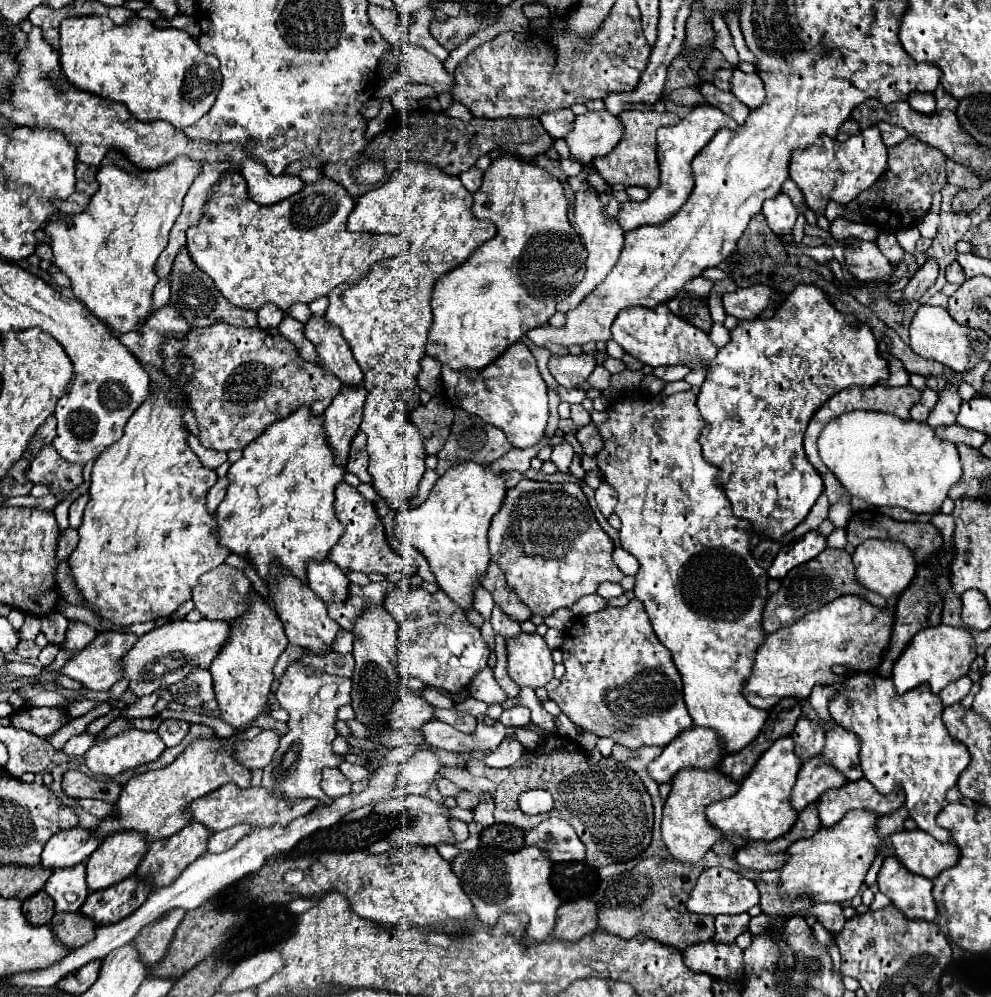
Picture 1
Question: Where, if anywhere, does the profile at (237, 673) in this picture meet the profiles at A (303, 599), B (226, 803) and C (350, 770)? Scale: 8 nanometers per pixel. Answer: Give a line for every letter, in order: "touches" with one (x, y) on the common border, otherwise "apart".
A: touches (282, 625)
B: apart
C: apart

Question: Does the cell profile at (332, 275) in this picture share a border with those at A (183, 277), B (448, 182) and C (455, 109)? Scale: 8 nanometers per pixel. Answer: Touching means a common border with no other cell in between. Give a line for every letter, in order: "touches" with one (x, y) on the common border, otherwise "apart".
A: touches (214, 284)
B: touches (370, 232)
C: apart

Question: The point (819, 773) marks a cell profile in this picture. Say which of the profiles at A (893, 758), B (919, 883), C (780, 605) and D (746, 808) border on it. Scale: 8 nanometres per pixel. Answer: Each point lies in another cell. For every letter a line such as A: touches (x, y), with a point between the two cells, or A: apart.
A: apart
B: apart
C: apart
D: touches (791, 791)

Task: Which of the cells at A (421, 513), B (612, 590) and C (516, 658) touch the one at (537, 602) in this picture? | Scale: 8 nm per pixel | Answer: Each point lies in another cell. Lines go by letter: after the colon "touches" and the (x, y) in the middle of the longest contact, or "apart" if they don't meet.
A: touches (490, 524)
B: touches (605, 582)
C: apart

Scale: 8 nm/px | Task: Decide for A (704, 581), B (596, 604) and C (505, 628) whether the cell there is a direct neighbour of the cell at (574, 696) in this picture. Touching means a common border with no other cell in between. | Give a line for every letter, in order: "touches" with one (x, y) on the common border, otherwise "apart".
A: touches (671, 658)
B: touches (591, 613)
C: apart

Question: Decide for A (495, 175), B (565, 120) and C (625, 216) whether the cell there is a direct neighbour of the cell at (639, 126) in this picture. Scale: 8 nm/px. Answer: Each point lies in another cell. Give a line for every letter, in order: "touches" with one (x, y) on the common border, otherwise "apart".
A: apart
B: apart
C: touches (656, 159)

